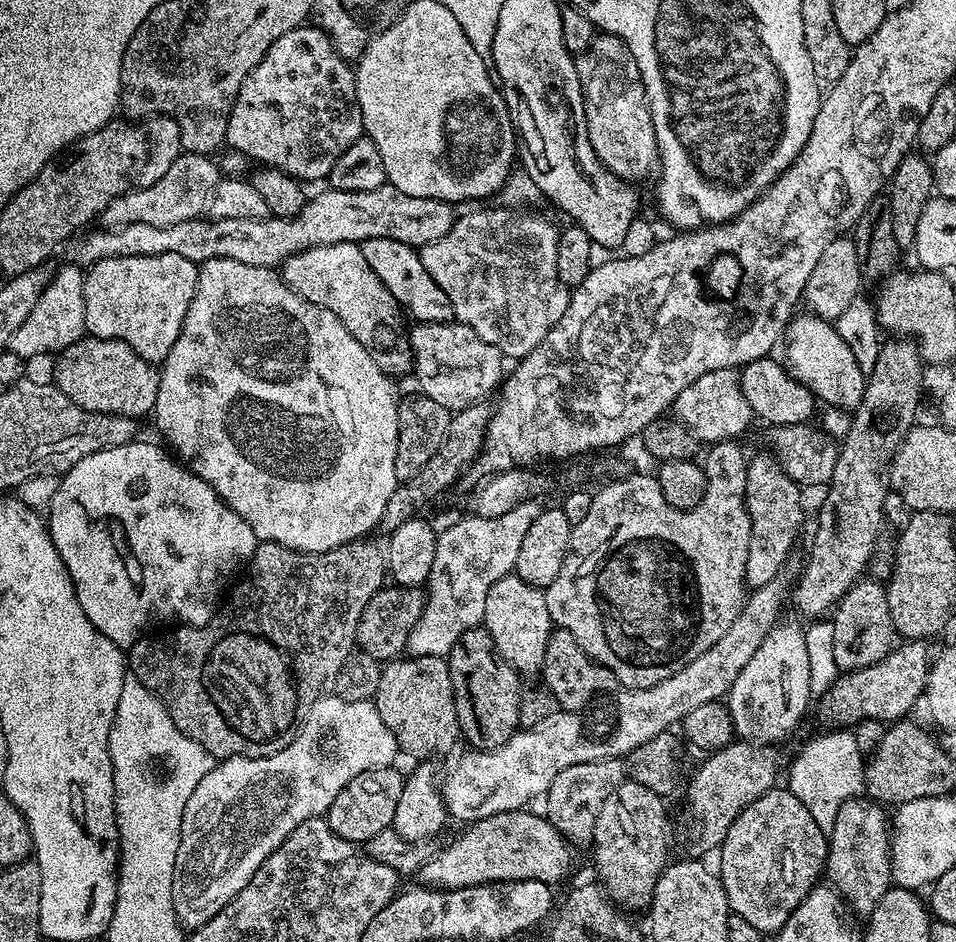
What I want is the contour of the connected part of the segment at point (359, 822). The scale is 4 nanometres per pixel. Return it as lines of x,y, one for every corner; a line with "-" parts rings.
396,766
366,770
366,774
358,774
358,778
347,784
342,794
338,794
338,798
334,798
328,807
326,819
330,830
334,830
338,838
360,846
364,841
374,838
374,834
392,827
394,809
398,806
398,798
402,798
404,778
405,773
399,772

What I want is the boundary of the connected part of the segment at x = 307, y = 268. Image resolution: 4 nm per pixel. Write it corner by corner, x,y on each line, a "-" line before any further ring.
332,244
329,248
318,246
306,252
300,252
299,255
284,261
282,275
285,282
300,293
301,298
330,310
339,318
342,326
346,326
346,330
350,330
350,334
354,334
354,338
358,338
358,342
362,342
362,346
368,351
370,358
374,358
374,362
383,372
393,378
401,378
400,376
406,375
407,372
409,375
413,371
412,342
406,335
406,328
404,332
405,313
394,298
394,294
390,294
390,290
386,290
386,286
382,286
378,274
374,274
374,270
370,270
370,266
366,266
366,258
362,258
360,244

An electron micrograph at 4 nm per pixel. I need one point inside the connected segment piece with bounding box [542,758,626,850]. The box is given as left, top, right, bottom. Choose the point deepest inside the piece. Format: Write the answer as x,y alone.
572,803

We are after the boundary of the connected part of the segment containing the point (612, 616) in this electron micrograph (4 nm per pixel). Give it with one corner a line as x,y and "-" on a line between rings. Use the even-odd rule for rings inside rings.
722,440
719,444
711,445
707,449
708,457
702,460
702,467
706,478
706,494
698,506
694,506
688,512
678,510
666,502
662,494
662,486
655,475
652,476
628,476
621,475
619,478
608,482
605,488
595,489
590,510
587,517
577,525
572,526
572,537
568,543
568,553
562,562
562,570
558,570
558,578
550,582
550,586
543,589
546,598
546,610
550,610
550,618
557,628
570,630
574,634
574,642
582,646
582,650
591,660
597,664
606,666
618,678
618,682
625,689
649,688
666,678
670,674
678,674
682,666
694,662
698,654
706,654
726,630
730,630
730,622
738,618
741,608
746,599
746,585
744,583
744,566
746,564
746,550
750,542
750,520
748,511
744,506
744,491
746,490
746,470
748,469
749,457
739,448
736,440

